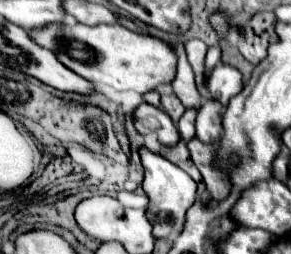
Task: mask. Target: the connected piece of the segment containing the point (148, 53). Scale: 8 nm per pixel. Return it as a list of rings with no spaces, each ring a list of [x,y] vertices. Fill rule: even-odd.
[[[55,24],[55,28],[43,28],[39,32],[31,30],[31,38],[37,44],[51,48],[59,60],[79,76],[119,92],[133,90],[147,94],[163,84],[171,84],[177,74],[177,52],[171,44],[157,36],[133,32],[121,24]]]

